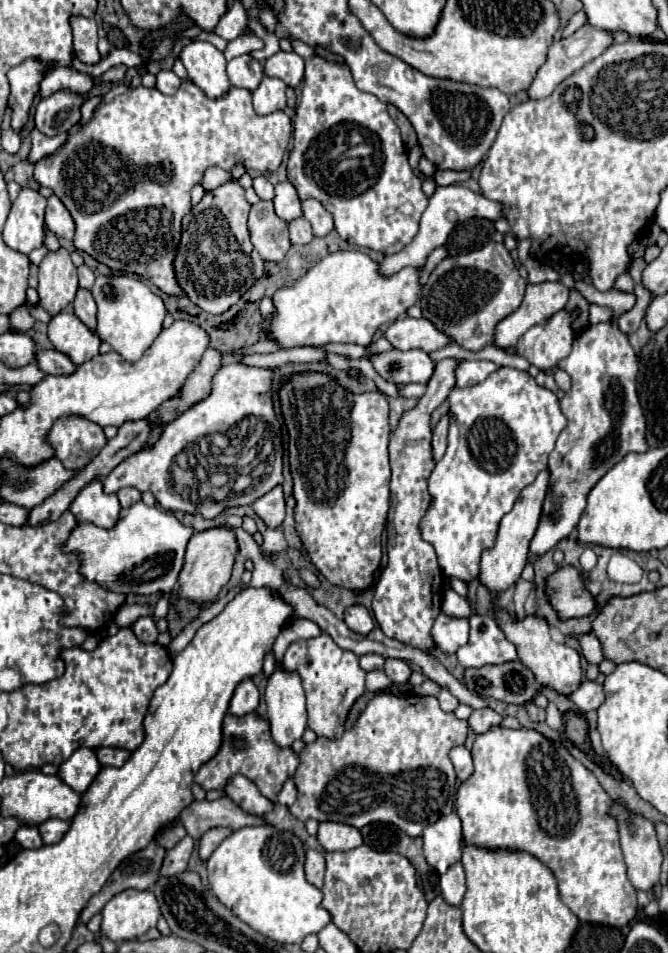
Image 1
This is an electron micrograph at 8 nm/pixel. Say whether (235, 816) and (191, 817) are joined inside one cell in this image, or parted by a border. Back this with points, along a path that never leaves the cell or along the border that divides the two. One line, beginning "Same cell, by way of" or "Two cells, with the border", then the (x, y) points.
Same cell, by way of (212, 811)

